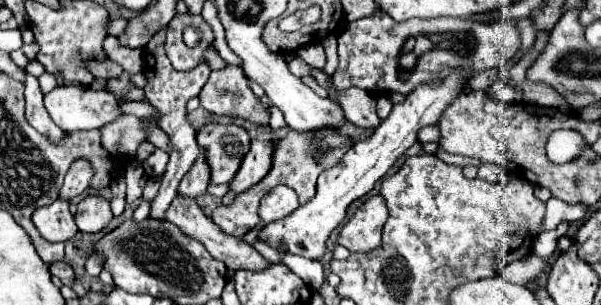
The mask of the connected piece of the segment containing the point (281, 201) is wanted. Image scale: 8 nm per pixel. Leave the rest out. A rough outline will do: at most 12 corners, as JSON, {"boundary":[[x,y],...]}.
{"boundary":[[275,186],[259,204],[263,224],[297,210],[297,194]]}

